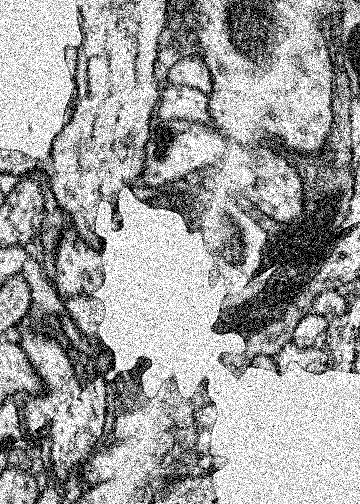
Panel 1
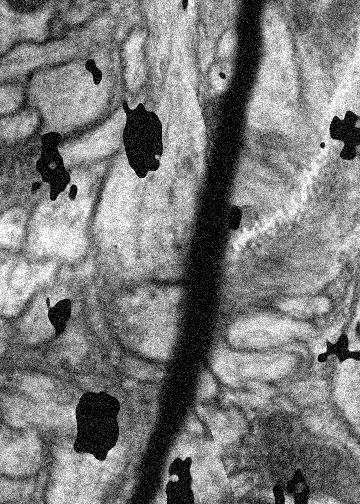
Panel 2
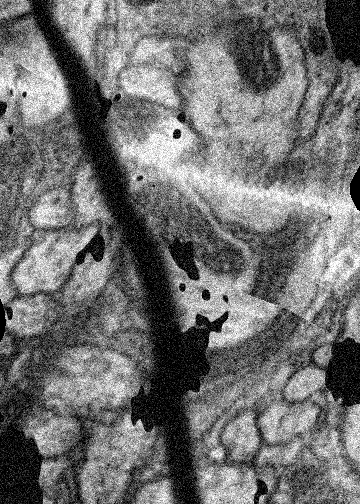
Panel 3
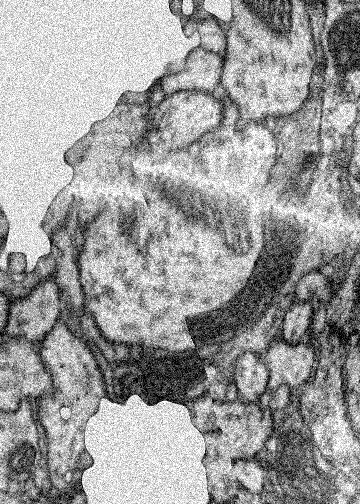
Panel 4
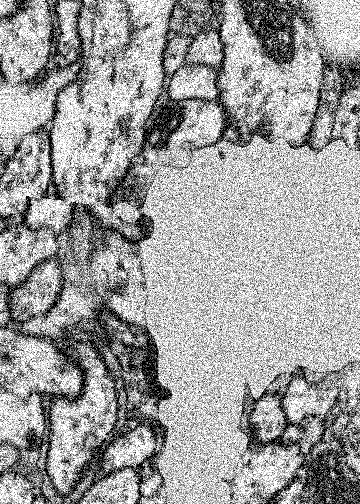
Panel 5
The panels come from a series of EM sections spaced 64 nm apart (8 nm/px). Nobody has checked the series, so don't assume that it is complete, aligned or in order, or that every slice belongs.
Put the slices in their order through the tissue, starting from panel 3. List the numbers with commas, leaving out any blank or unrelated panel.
3, 2, 5, 1, 4

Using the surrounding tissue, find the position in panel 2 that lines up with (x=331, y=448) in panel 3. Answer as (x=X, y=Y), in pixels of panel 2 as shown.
(x=316, y=396)

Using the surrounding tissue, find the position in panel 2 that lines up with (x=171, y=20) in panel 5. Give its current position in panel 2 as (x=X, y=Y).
(x=201, y=13)

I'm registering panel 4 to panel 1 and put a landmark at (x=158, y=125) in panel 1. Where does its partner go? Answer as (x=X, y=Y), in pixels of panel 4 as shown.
(x=166, y=93)

